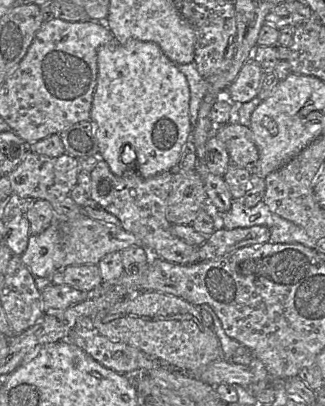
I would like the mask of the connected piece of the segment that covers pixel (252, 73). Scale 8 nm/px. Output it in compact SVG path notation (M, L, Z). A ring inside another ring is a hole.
M248 58L236 79L227 88L232 103L245 103L258 96L265 72L255 59Z

